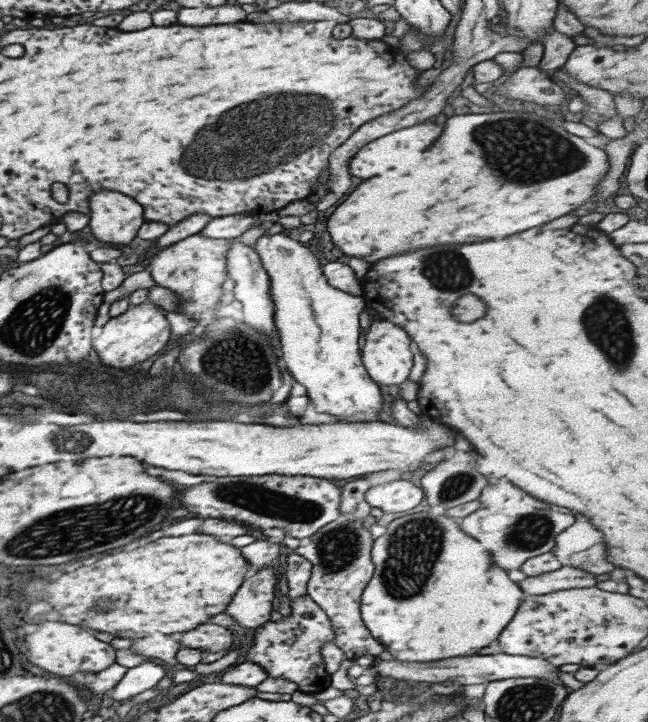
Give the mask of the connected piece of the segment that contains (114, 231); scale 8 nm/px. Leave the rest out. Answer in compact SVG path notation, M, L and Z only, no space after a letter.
M98 189L89 196L89 230L102 242L129 244L146 222L143 206L118 191Z

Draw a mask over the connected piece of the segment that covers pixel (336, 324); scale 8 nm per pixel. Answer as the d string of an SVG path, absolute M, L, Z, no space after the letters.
M282 233L261 235L252 246L270 279L270 294L274 302L274 324L281 338L283 366L306 388L310 406L317 413L339 416L344 422L378 421L384 399L380 387L367 373L360 354L360 313L366 310L366 302L328 284L318 257L299 240Z

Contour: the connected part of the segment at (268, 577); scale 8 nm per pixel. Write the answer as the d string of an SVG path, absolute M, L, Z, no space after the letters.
M262 567L252 578L248 578L238 588L234 600L228 604L225 613L234 618L236 624L244 628L258 628L270 621L274 608L274 592L278 576L274 567Z

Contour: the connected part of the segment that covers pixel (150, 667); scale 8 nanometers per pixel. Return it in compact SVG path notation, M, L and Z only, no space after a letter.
M146 660L127 670L122 680L114 687L112 698L116 704L128 702L135 695L157 686L165 675L162 663Z

